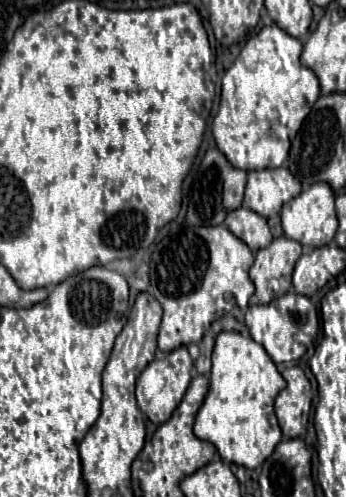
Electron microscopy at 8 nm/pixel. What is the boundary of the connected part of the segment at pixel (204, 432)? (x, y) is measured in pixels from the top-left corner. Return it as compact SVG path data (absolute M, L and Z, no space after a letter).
M220 332L212 352L210 392L196 414L194 434L212 442L226 462L256 468L282 440L274 416L274 398L284 386L286 380L262 346L240 332Z

